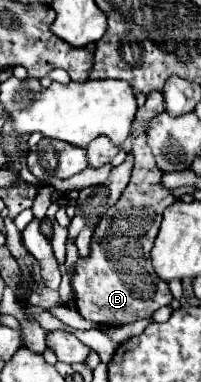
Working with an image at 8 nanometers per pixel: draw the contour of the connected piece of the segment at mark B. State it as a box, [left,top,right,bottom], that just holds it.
[72,92,176,326]

